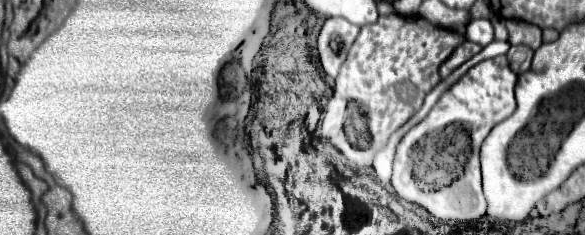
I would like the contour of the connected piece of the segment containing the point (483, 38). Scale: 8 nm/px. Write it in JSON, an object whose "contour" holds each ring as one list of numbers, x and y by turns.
{"contour":[[481,18,481,20,471,20,465,34,467,34,467,40,477,42,477,44,481,44,481,46,487,46,489,42,495,40,495,36,493,36,493,26,491,26,491,22,485,20,485,18]]}

